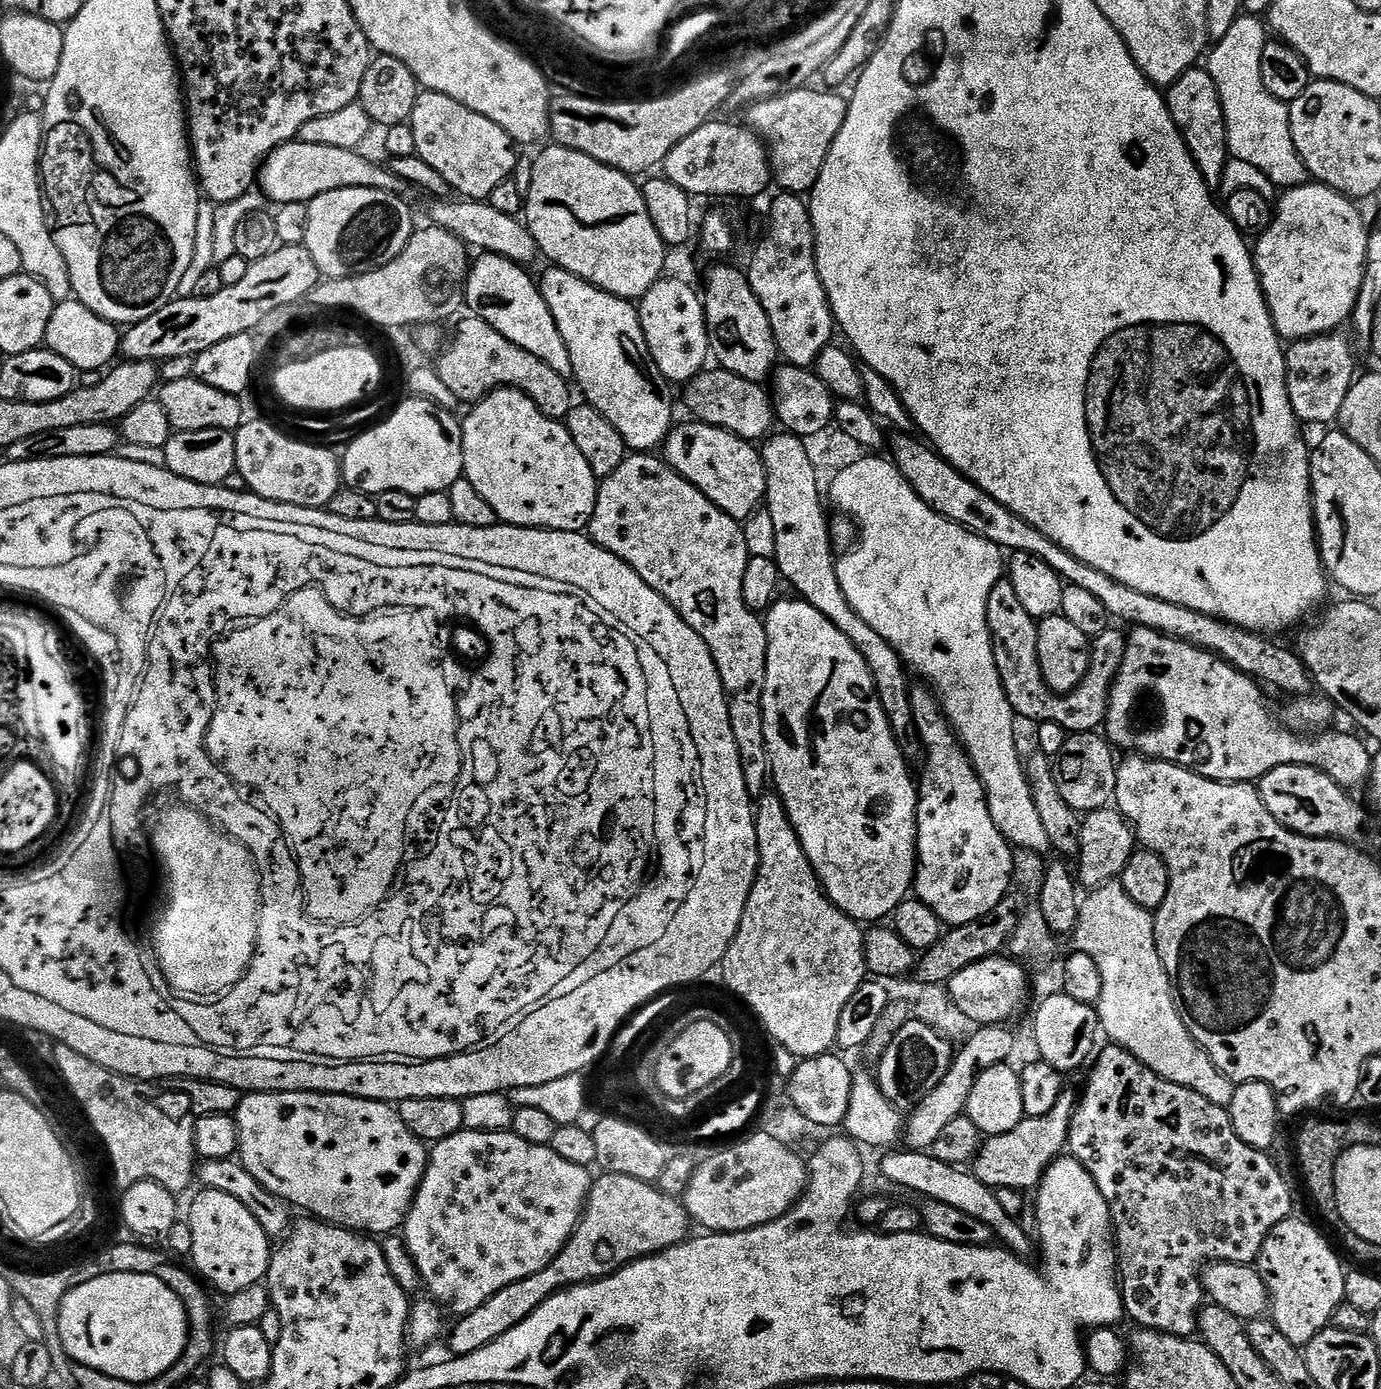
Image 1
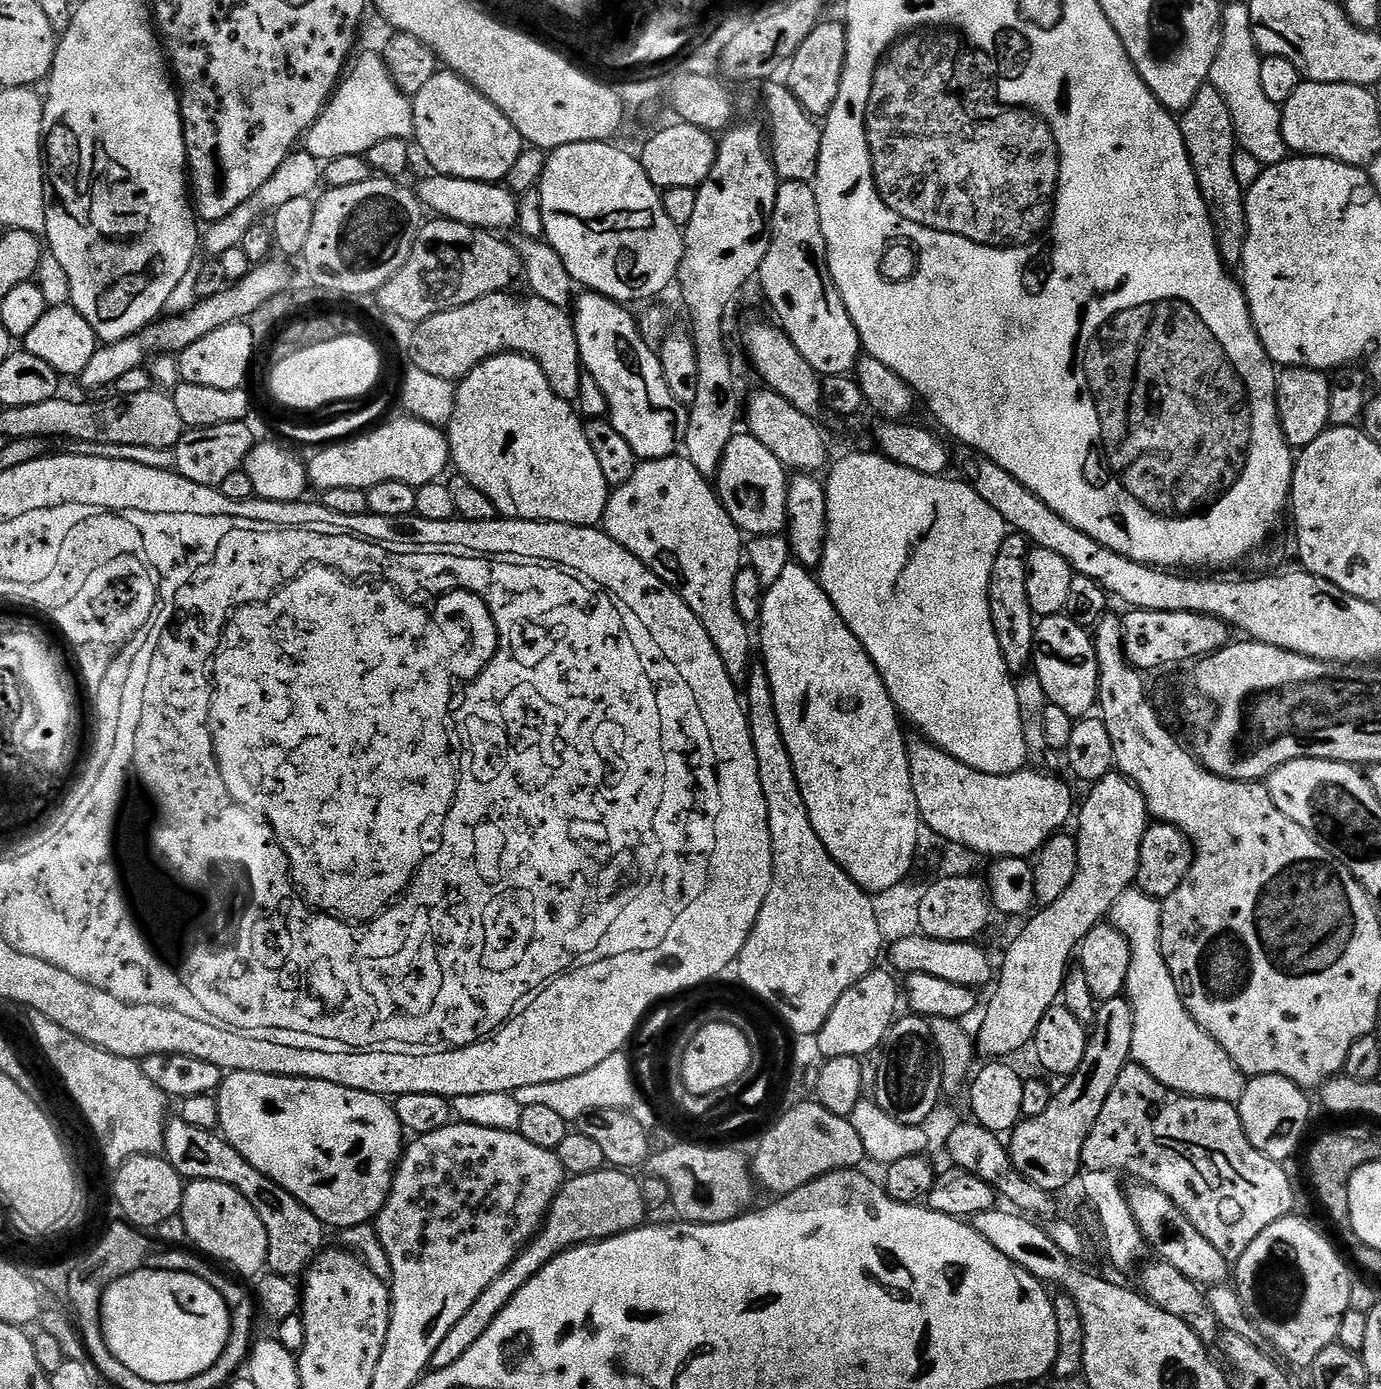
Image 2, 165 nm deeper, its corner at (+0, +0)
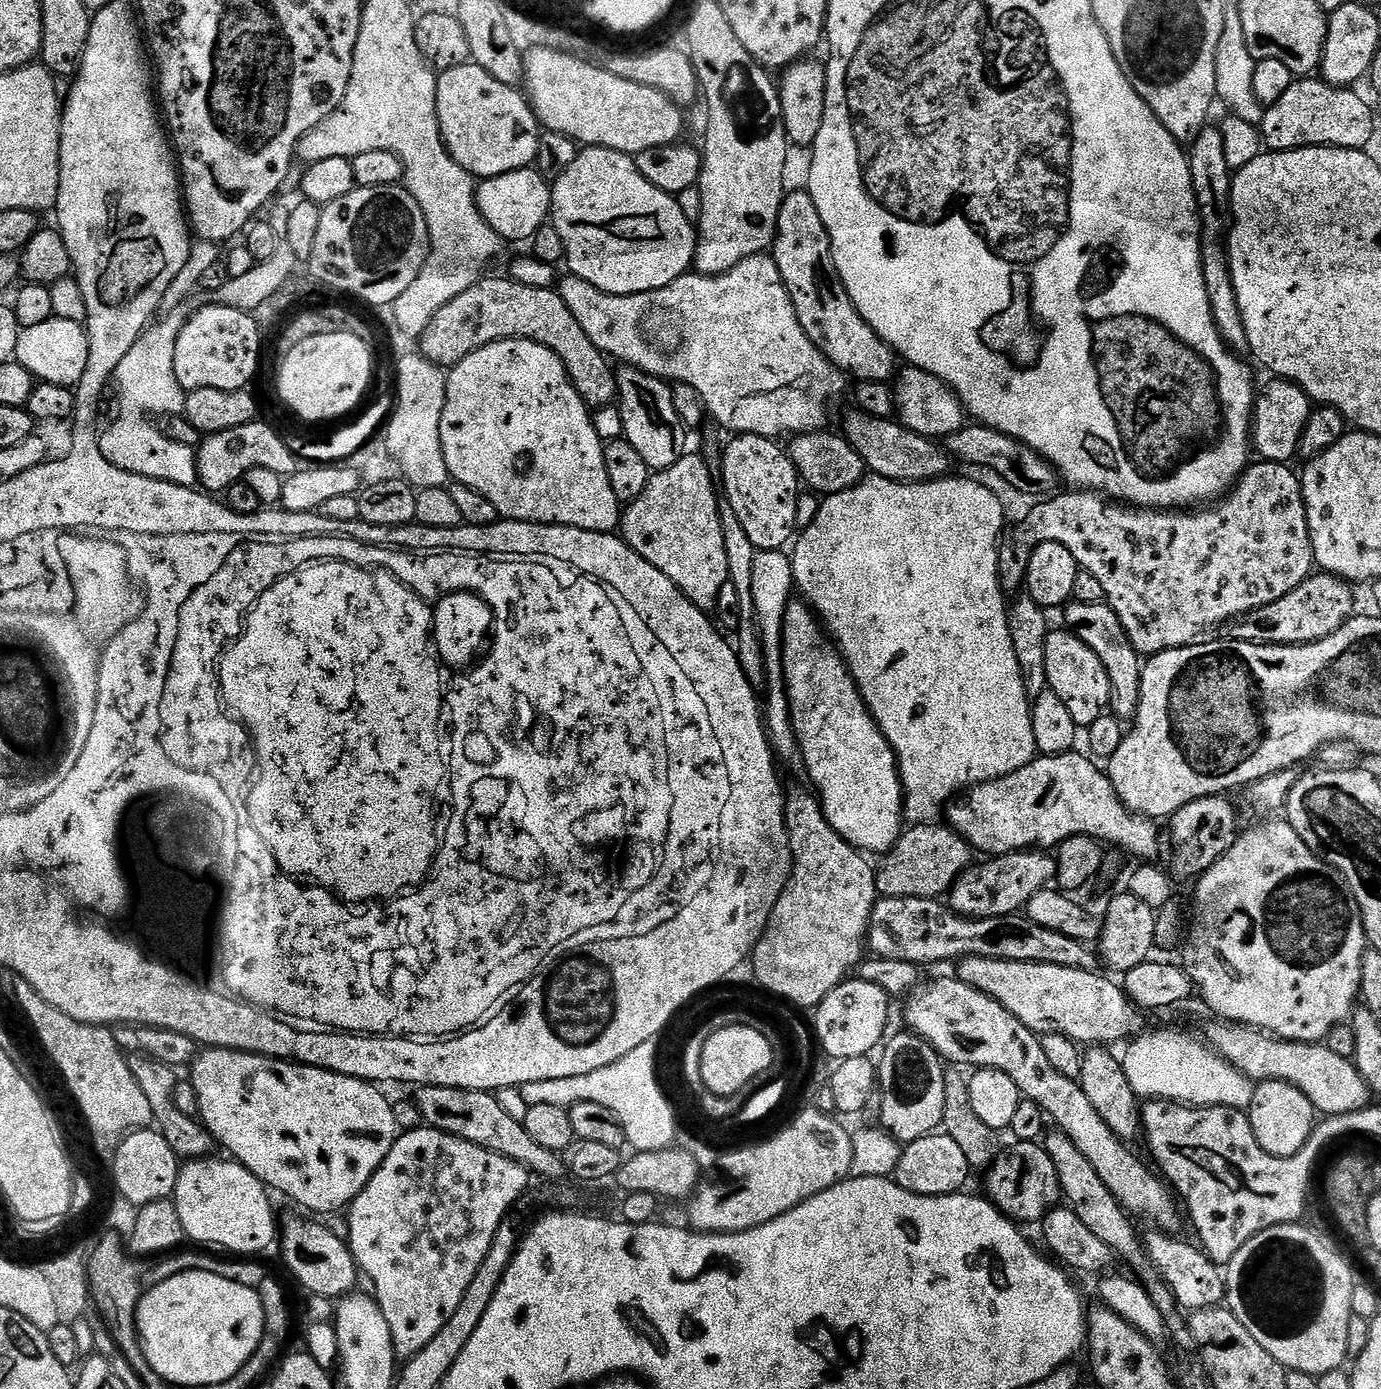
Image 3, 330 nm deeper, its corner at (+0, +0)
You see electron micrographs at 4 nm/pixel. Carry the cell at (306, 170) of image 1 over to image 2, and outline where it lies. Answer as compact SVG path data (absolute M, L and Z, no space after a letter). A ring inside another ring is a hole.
M428 174L420 185L415 185L414 191L421 205L427 211L429 208L437 217L462 222L466 226L483 228L486 232L497 234L503 233L503 228L516 228L520 202L517 193L509 190L503 183L487 184L453 176Z

